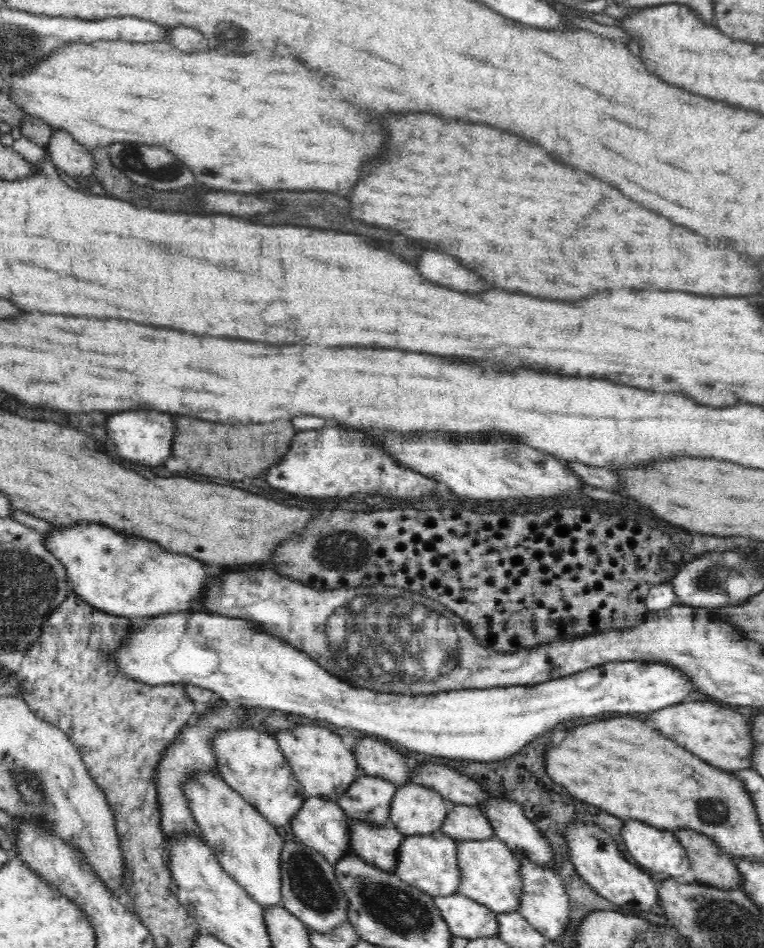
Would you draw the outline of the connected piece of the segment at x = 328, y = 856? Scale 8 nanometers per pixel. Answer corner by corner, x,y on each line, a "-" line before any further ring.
308,797
290,825
297,841
318,851
331,865
338,862
340,858
344,858
346,854
352,853
349,848
351,840
349,818
338,803

